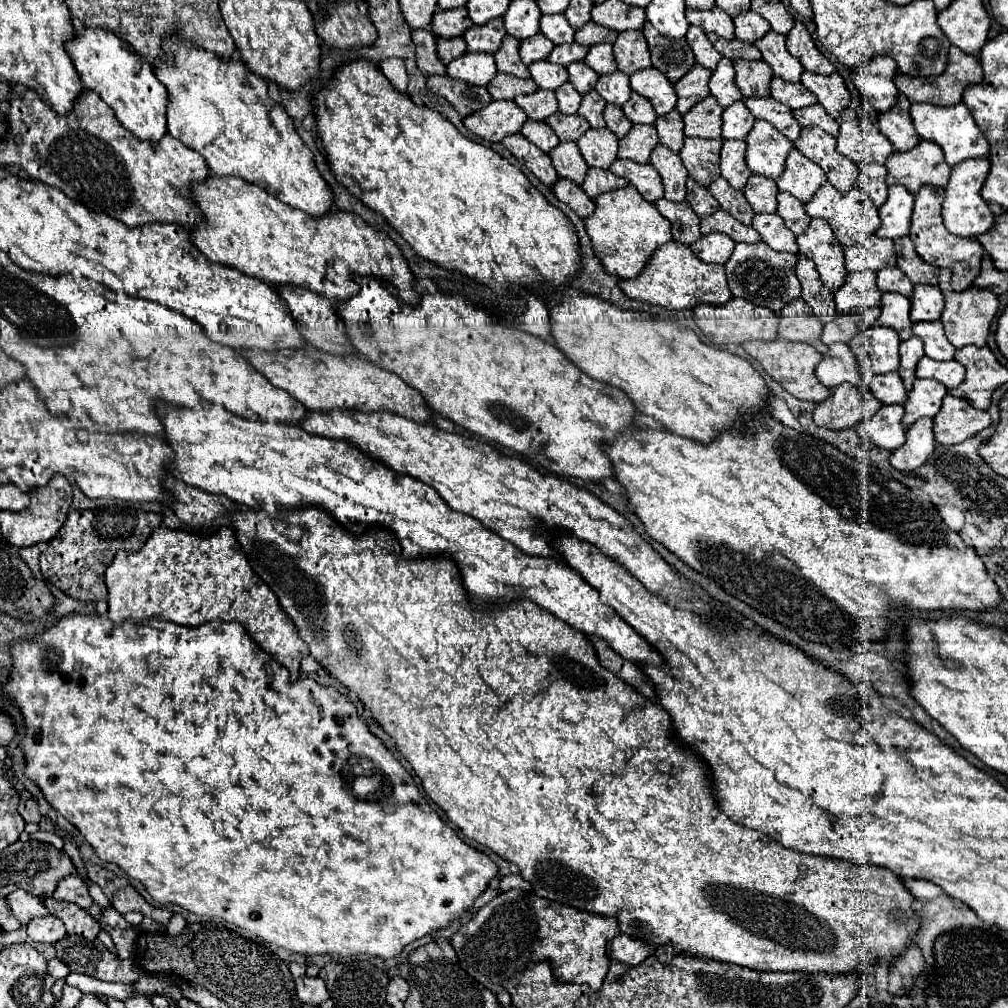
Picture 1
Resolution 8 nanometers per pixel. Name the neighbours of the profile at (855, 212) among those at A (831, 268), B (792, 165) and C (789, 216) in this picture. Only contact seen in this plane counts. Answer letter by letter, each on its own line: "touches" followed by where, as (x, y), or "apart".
A: touches (830, 227)
B: touches (815, 192)
C: touches (806, 211)

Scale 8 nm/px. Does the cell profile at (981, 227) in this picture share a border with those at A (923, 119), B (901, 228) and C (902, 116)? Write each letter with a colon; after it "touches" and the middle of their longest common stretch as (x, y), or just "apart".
A: touches (969, 159)
B: apart
C: apart

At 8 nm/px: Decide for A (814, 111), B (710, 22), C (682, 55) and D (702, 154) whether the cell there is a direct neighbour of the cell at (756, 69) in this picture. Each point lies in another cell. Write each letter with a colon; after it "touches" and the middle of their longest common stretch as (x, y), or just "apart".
A: apart
B: apart
C: apart
D: apart

